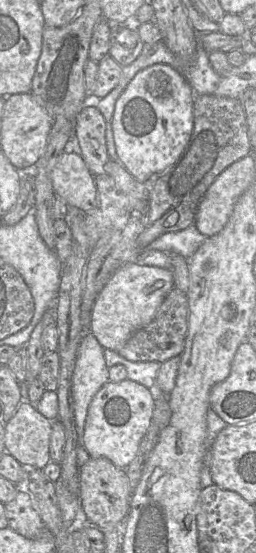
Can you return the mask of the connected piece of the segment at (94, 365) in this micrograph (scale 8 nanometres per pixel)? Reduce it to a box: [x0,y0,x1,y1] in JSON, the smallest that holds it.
[72,332,109,444]

